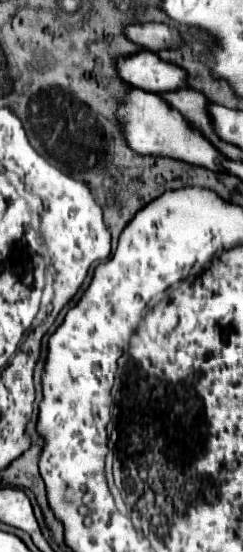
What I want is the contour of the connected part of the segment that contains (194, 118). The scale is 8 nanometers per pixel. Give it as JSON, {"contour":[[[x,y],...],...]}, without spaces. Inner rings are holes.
{"contour":[[[174,90],[174,92],[162,92],[160,98],[164,98],[166,104],[174,106],[174,110],[182,110],[182,116],[198,130],[202,124],[208,124],[204,116],[204,106],[208,100],[192,90]]]}

